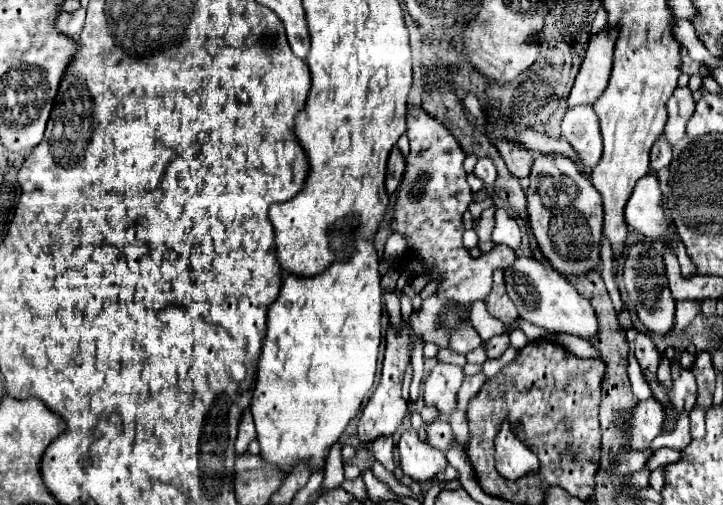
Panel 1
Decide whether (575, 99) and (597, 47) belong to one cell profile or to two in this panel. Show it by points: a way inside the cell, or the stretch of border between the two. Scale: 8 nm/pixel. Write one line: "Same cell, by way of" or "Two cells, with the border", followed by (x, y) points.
Same cell, by way of (585, 73)

